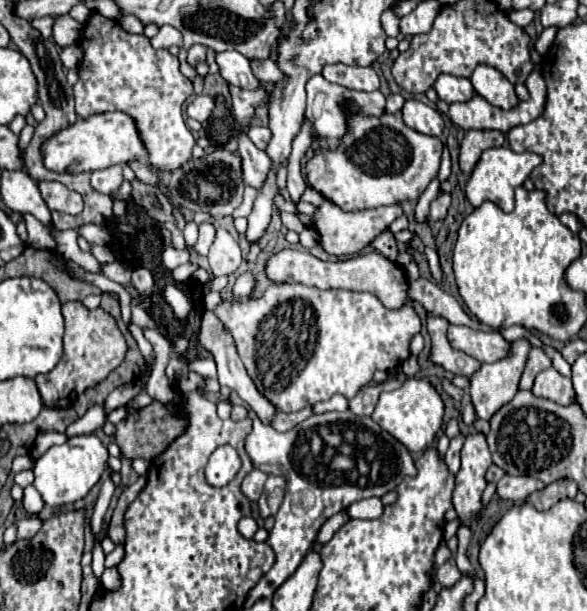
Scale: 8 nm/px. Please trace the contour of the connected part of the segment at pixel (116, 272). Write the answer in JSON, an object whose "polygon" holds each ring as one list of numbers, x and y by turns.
{"polygon":[[120,262,104,264,104,266,102,266,102,272,104,272,104,276,108,276,110,280,114,280,114,282,122,284,122,286,130,292,130,296,132,296,132,298,136,298,136,296,138,296,136,288,134,288,134,286,132,286,132,282,130,282,130,270,128,270,124,264,120,264]]}

